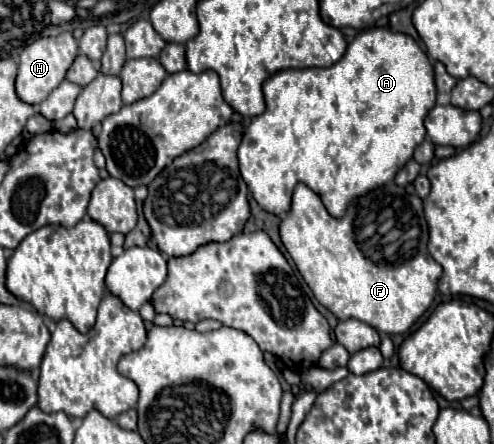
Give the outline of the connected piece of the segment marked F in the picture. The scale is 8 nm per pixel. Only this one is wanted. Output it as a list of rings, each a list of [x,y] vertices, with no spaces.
[[[395,181],[355,199],[349,205],[345,217],[339,219],[327,213],[317,193],[299,183],[293,193],[291,211],[281,221],[279,231],[287,253],[313,291],[315,299],[339,321],[359,319],[379,333],[397,335],[409,331],[433,303],[437,281],[443,275],[443,269],[427,251],[429,225],[423,215],[423,201],[417,195],[407,195],[407,191],[395,185]]]

